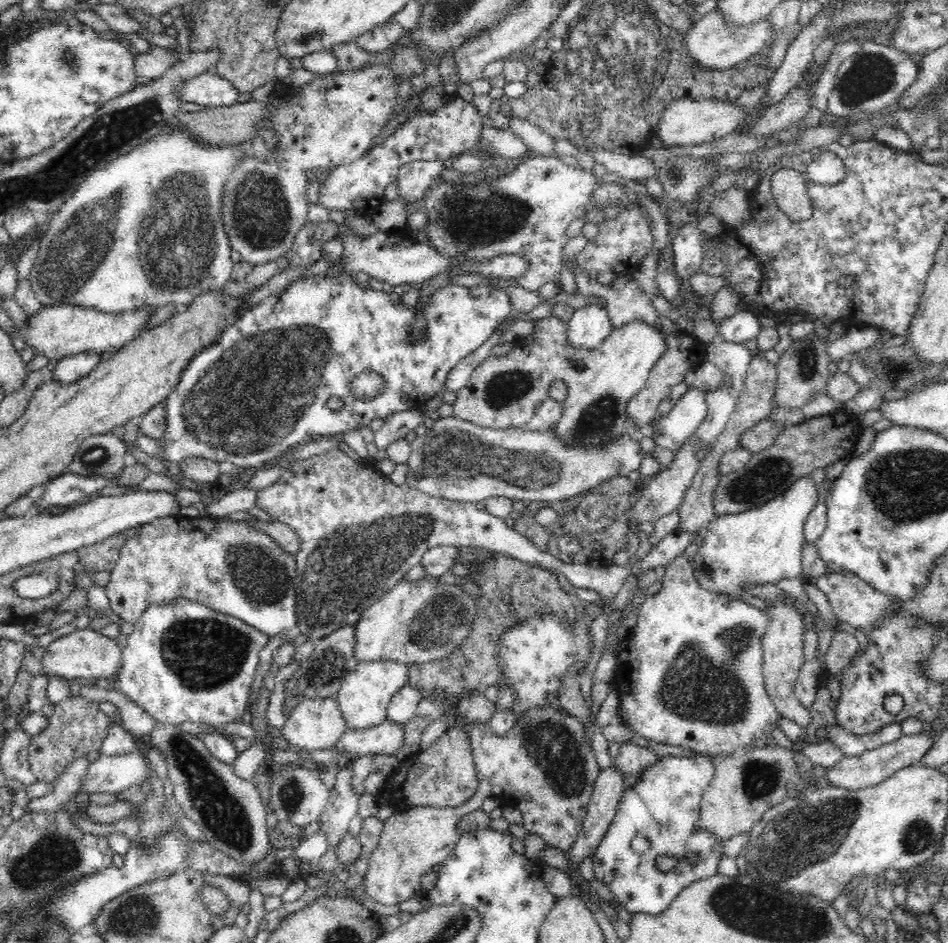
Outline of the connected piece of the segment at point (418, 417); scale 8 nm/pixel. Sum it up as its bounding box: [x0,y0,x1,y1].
[375,409,424,449]

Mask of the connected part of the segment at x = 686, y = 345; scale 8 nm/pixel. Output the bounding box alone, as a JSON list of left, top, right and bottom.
[626,330,706,430]

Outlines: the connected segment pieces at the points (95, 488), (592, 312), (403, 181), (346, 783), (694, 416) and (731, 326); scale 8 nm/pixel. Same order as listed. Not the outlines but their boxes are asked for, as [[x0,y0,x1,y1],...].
[[34,471,115,512],[566,305,612,348],[393,160,449,203],[318,760,365,848],[652,386,706,455],[716,310,762,343]]

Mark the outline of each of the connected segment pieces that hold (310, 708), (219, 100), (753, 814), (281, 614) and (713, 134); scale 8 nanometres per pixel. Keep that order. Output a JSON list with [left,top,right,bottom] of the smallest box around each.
[[280,695,348,750],[177,71,240,107],[699,742,798,840],[105,514,297,637],[656,99,747,147]]

